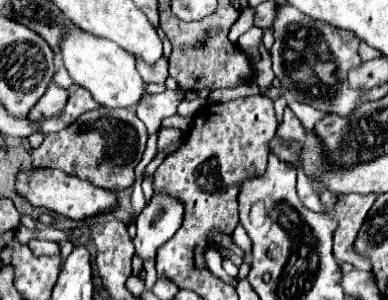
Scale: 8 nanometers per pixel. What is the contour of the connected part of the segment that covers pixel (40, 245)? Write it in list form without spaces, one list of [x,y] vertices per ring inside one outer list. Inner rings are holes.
[[[32,238],[28,242],[28,246],[36,256],[52,256],[52,254],[60,252],[60,246],[56,242],[46,242],[46,240],[38,240],[38,238]]]

